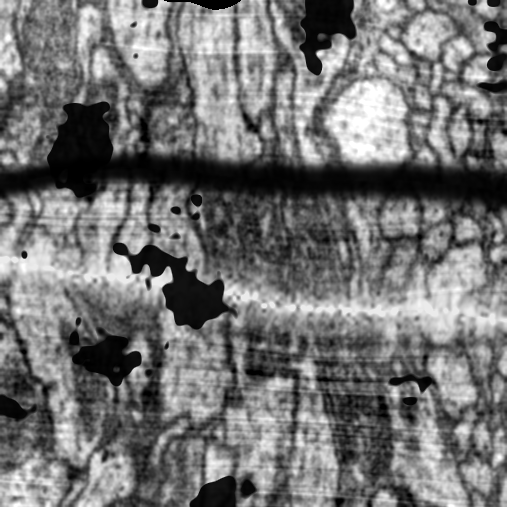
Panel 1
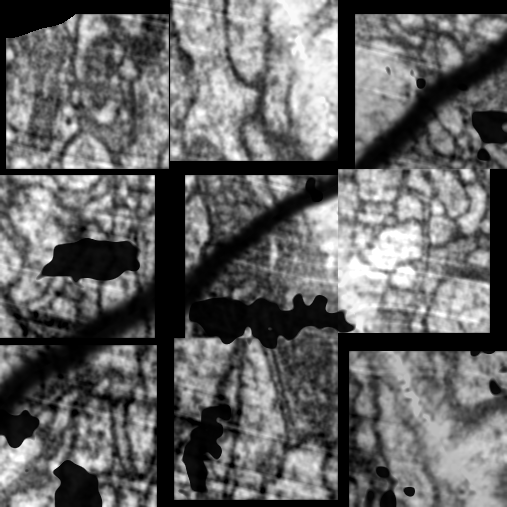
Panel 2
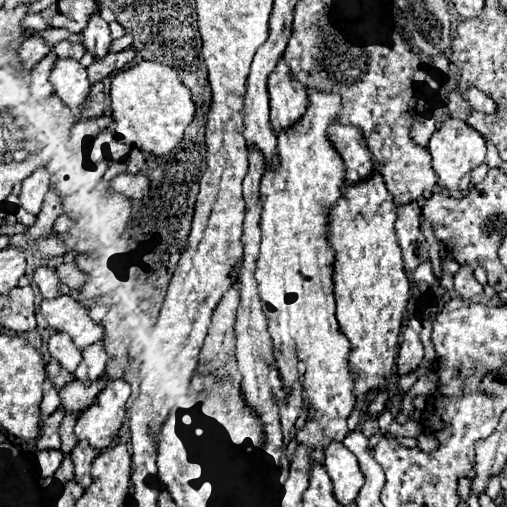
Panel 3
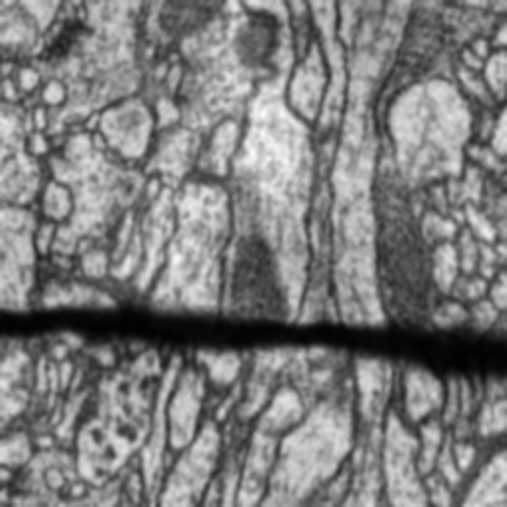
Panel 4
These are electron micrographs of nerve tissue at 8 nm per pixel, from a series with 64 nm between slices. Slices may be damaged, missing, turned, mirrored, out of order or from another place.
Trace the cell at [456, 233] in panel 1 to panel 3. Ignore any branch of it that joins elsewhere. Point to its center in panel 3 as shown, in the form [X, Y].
[47, 283]

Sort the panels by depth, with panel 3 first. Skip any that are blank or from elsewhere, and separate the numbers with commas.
3, 4, 2, 1

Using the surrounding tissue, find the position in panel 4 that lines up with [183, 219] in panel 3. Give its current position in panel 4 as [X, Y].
[385, 249]

